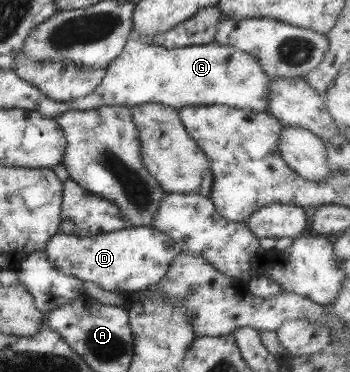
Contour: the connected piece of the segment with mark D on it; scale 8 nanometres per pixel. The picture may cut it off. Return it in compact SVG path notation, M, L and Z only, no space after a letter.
M153 226L125 227L91 237L57 232L47 242L45 253L55 267L81 282L99 285L105 291L143 292L156 287L182 245Z

